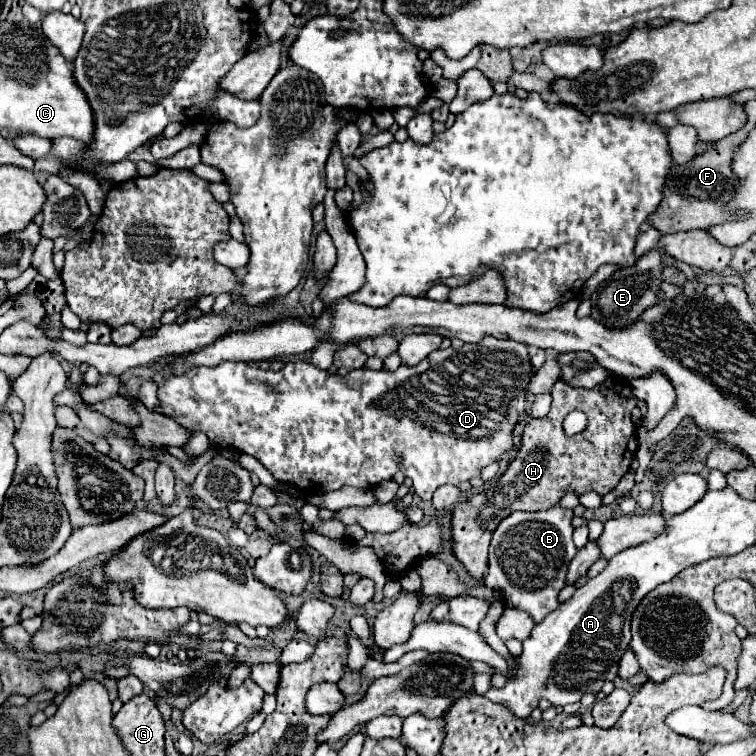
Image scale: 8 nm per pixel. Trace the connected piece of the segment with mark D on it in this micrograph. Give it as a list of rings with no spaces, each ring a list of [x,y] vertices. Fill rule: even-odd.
[[[482,338],[480,344],[464,344],[462,350],[434,350],[424,362],[416,366],[406,366],[400,364],[398,370],[370,370],[370,368],[360,368],[352,370],[346,376],[340,374],[330,374],[320,368],[316,368],[312,362],[288,362],[282,370],[272,372],[272,370],[262,370],[256,364],[246,364],[246,362],[220,362],[216,368],[206,368],[206,366],[194,366],[186,370],[184,374],[170,374],[166,380],[158,386],[158,404],[154,406],[156,412],[174,418],[180,422],[184,428],[192,432],[204,432],[212,444],[224,446],[224,448],[236,448],[242,454],[248,454],[256,458],[272,476],[290,486],[298,486],[300,490],[340,490],[342,486],[354,486],[354,488],[372,488],[384,480],[392,480],[396,472],[402,472],[410,482],[414,492],[422,500],[430,500],[434,490],[442,484],[454,484],[460,486],[462,482],[468,482],[474,476],[480,476],[480,468],[488,466],[492,462],[498,462],[498,458],[512,448],[512,430],[518,422],[518,416],[526,410],[526,386],[532,378],[532,368],[530,368],[530,356],[524,344],[512,342],[512,340],[500,340],[500,338]],[[394,456],[402,456],[402,464],[394,462]]]

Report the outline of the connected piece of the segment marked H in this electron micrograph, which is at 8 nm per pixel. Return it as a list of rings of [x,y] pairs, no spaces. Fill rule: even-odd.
[[[612,374],[592,390],[574,388],[558,380],[552,386],[550,396],[550,414],[526,424],[520,450],[498,482],[492,488],[456,504],[452,518],[454,554],[474,578],[484,576],[492,532],[508,514],[518,510],[548,510],[568,492],[580,496],[592,490],[604,496],[618,486],[620,478],[628,472],[630,462],[636,456],[638,436],[636,426],[630,420],[630,412],[638,404],[638,398],[634,398],[626,378]],[[572,410],[582,410],[588,416],[590,426],[582,434],[566,436],[562,432],[562,420]]]

